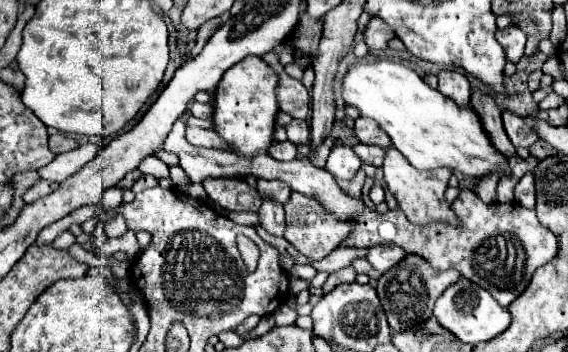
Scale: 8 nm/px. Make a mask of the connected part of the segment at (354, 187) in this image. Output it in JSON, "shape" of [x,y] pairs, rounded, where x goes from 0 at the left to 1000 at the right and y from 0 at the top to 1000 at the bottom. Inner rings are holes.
{"shape":[[[632,486],[625,497],[621,514],[604,514],[604,543],[611,554],[621,554],[621,560],[636,560],[636,531],[639,531],[639,514],[643,514],[643,491]]]}

